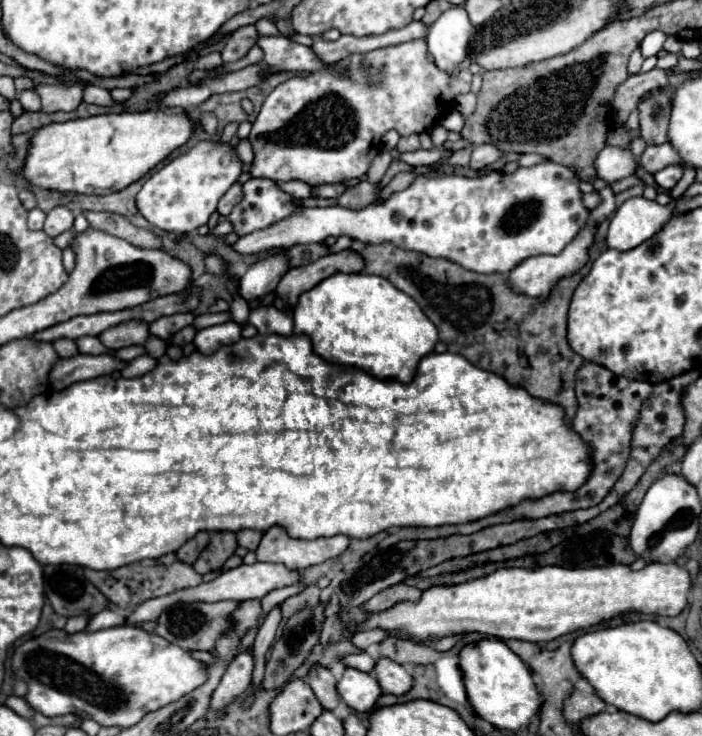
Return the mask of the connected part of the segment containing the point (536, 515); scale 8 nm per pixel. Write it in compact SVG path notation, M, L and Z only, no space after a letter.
M585 361L577 369L577 401L579 409L577 415L571 421L573 431L581 437L583 443L589 445L591 451L591 475L589 479L577 489L577 491L557 491L549 493L541 499L525 499L513 507L507 507L499 513L493 513L489 517L463 523L463 525L439 525L439 527L401 527L395 533L391 533L385 541L381 541L381 549L387 549L399 541L407 539L437 539L437 537L449 537L449 535L469 535L479 529L485 529L489 525L497 523L511 523L517 519L541 519L547 515L557 515L563 511L575 511L597 505L615 485L615 481L621 477L625 469L625 461L629 459L629 445L631 445L631 431L639 419L641 403L651 395L653 387L647 381L629 381L627 377L617 377L615 373L609 373L603 365L597 365L593 361Z

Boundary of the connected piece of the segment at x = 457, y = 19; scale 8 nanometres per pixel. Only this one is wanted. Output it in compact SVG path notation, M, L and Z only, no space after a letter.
M463 7L447 9L431 27L427 35L429 53L443 71L451 71L467 57L467 45L475 29Z

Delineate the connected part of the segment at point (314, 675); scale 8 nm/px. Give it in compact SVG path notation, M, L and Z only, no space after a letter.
M313 665L309 669L309 675L307 677L309 677L309 687L313 689L315 697L319 699L319 703L325 709L335 709L341 703L341 699L337 695L337 687L335 687L337 681L335 681L333 673L327 667Z

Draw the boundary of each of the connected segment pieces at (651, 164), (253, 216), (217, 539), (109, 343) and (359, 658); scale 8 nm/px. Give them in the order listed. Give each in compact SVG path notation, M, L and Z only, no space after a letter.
M663 143L663 145L649 145L643 155L639 157L639 165L647 171L647 173L657 173L667 165L675 165L675 163L683 163L681 157L677 155L677 151L673 149L671 143Z
M249 179L243 185L243 199L231 211L229 221L235 227L235 233L247 235L257 229L265 229L285 217L295 209L293 197L283 193L269 179Z
M231 531L211 533L209 545L201 551L199 559L193 563L193 569L197 569L197 573L201 575L219 569L235 553L235 547L237 547L235 533Z
M127 321L119 323L117 327L105 329L99 339L107 349L121 349L121 347L131 347L131 345L141 345L145 343L149 335L149 325L143 321Z
M367 651L345 655L345 657L341 657L341 663L347 665L347 667L353 667L353 669L365 671L365 673L371 673L371 671L373 671L373 659L371 659L371 655L369 655Z

